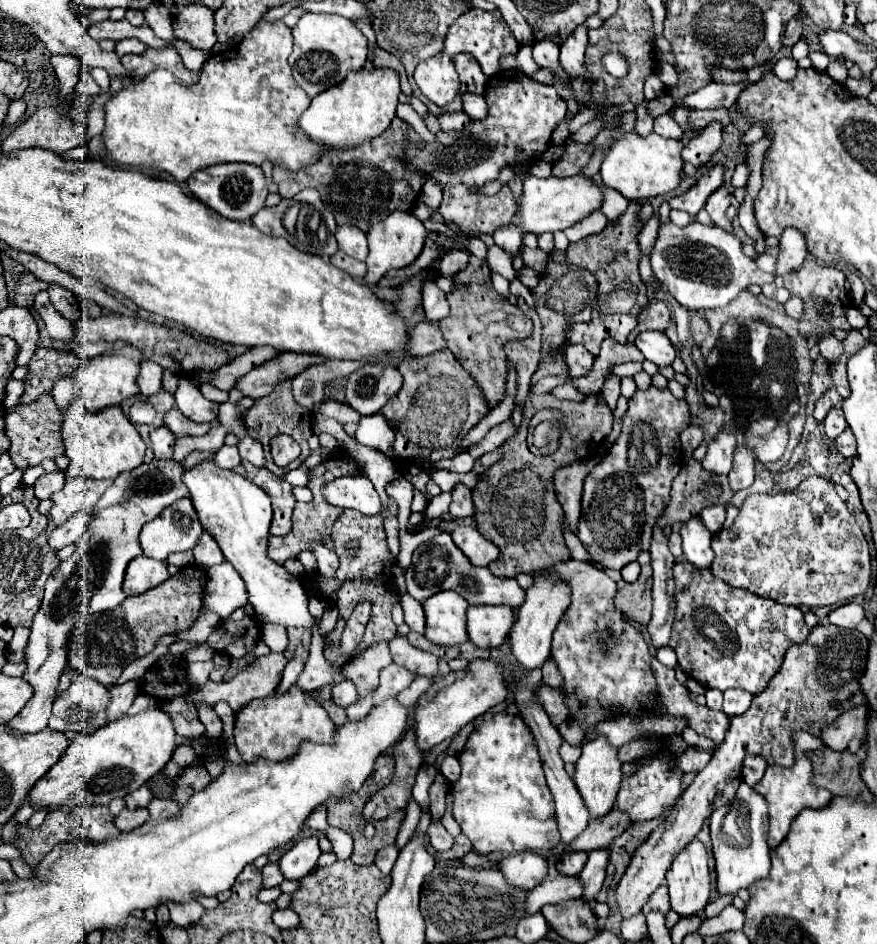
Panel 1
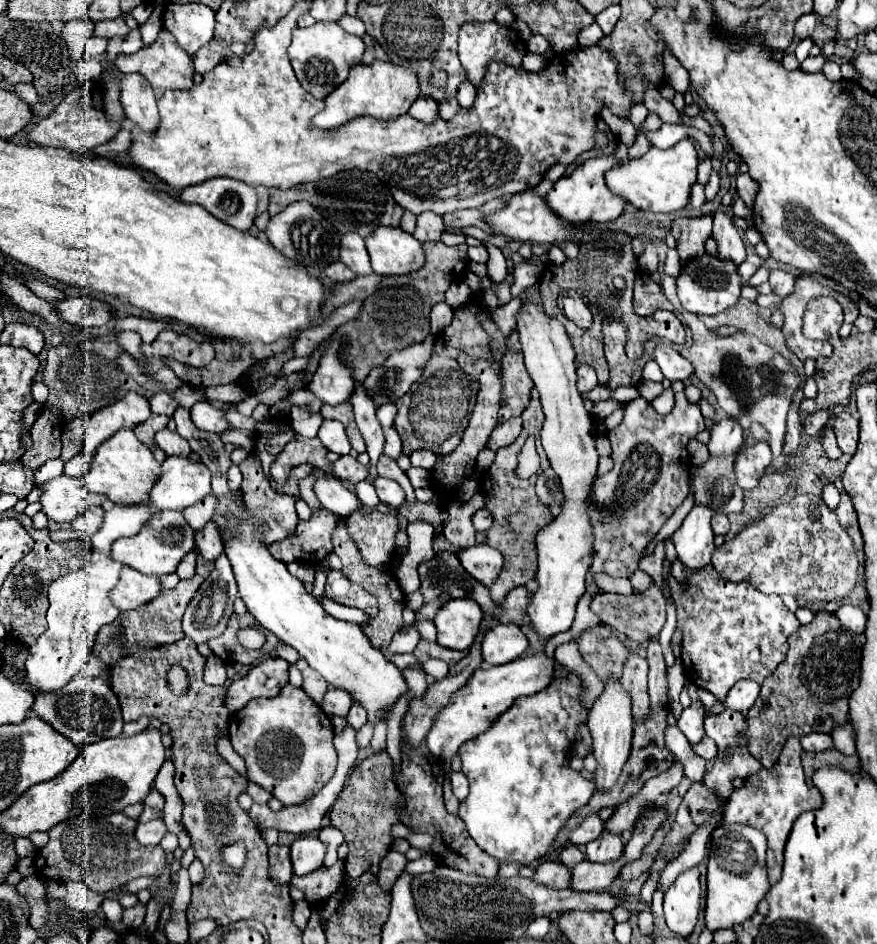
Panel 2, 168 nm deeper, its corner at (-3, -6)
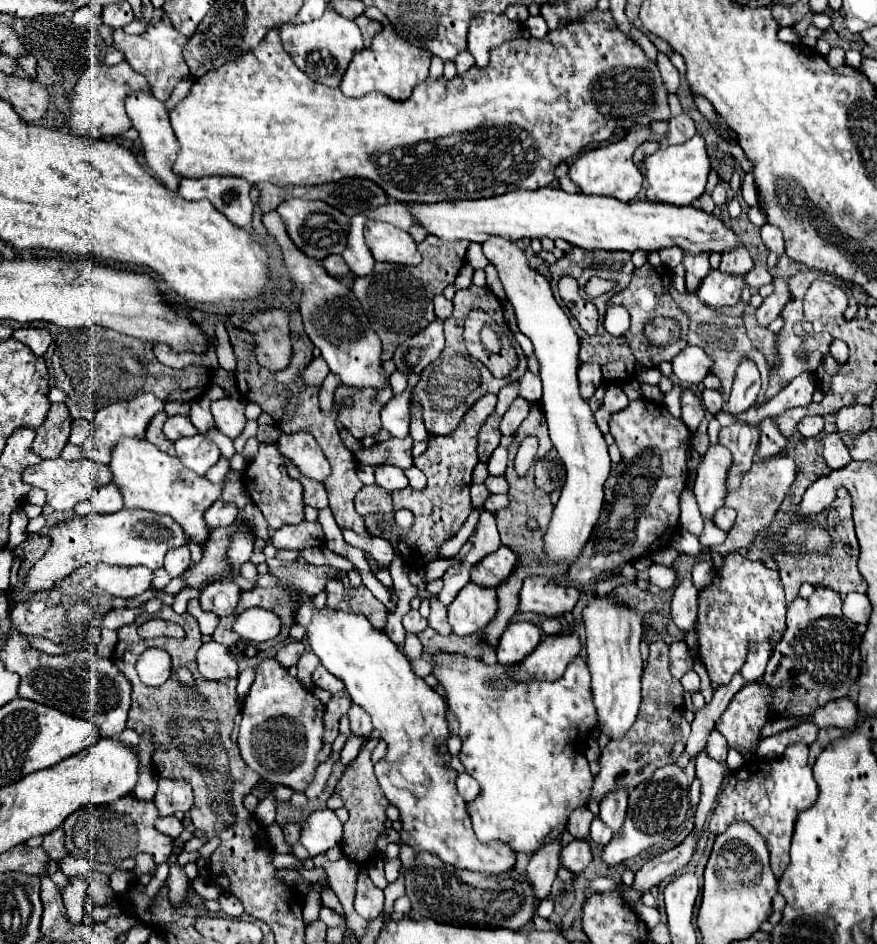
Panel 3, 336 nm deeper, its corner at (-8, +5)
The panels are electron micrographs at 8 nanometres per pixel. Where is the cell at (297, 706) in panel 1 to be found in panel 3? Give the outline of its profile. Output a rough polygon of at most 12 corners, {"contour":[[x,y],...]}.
{"contour":[[263,659],[239,751],[265,781],[303,791],[325,705]]}

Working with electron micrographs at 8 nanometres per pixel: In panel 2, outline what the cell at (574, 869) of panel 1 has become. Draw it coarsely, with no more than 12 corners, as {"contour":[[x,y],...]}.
{"contour":[[566,846],[560,852],[564,866],[572,868],[584,860],[580,848]]}

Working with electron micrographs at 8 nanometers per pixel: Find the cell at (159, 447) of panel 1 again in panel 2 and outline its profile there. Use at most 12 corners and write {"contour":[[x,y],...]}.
{"contour":[[160,430],[156,444],[166,456],[190,456],[188,442],[178,434]]}

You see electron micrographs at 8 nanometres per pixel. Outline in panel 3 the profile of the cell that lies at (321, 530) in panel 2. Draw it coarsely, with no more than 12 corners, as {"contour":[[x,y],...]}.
{"contour":[[303,521],[273,531],[275,549],[303,551],[325,541],[319,523]]}

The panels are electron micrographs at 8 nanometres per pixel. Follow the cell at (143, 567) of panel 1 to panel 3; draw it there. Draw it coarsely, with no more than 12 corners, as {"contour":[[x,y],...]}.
{"contour":[[99,563],[95,585],[113,597],[135,597],[151,587],[147,567]]}

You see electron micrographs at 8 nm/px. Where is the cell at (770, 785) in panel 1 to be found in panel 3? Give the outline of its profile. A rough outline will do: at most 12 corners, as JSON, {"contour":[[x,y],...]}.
{"contour":[[807,745],[729,773],[709,831],[749,823],[771,869],[789,865],[795,819],[819,789]]}

